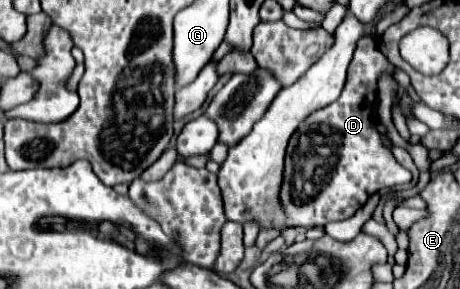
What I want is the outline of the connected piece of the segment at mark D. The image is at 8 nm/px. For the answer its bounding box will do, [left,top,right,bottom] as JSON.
[279,38,411,228]

